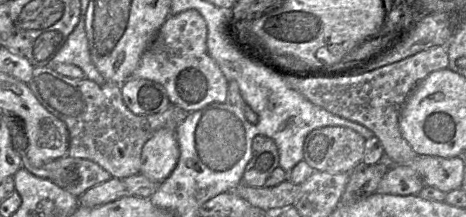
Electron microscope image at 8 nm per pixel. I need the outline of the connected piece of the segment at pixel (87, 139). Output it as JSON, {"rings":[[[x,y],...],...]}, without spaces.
{"rings":[[[46,66],[34,67],[27,84],[38,101],[66,124],[68,156],[94,161],[118,179],[140,173],[144,144],[160,129],[176,130],[191,113],[170,104],[156,114],[135,115],[123,101],[121,85],[108,82],[99,85],[87,78],[69,78]]]}

